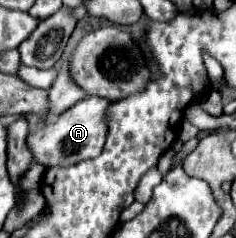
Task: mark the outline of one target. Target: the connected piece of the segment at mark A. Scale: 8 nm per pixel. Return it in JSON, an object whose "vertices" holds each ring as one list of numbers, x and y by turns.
{"vertices":[[85,97,83,101,73,105,69,111,61,113,61,117,53,125,41,127,35,133,31,133,29,135,29,149,35,157,35,161,45,167,53,167,53,165,67,167,67,165,79,163,83,159,97,157,103,151,107,131,109,131,107,123,105,123,109,107,111,107,109,99]]}

